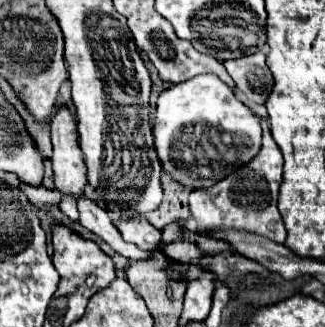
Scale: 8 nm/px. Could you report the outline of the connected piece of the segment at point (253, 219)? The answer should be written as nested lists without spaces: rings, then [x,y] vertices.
[[[259,116],[261,128],[263,128],[263,140],[261,140],[261,152],[245,166],[237,168],[231,176],[223,178],[221,182],[213,184],[211,188],[197,188],[189,194],[189,210],[197,222],[197,232],[193,232],[193,238],[197,246],[203,248],[203,252],[231,252],[233,246],[225,244],[225,240],[217,240],[209,236],[209,230],[215,226],[227,226],[237,230],[247,230],[259,236],[265,236],[273,242],[285,242],[285,226],[281,224],[281,214],[277,210],[277,196],[279,186],[283,180],[283,156],[277,148],[275,140],[271,138],[269,120]]]

